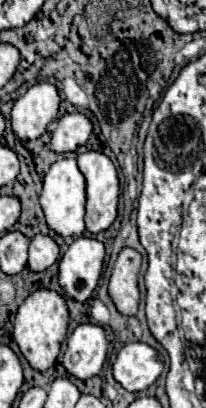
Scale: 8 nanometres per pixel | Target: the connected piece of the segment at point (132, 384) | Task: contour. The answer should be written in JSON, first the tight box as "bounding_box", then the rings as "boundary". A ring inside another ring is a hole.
{"bounding_box":[114,343,164,391],"boundary":[[[126,343],[114,363],[114,379],[126,391],[148,389],[164,371],[164,361],[156,349],[146,343]]]}

